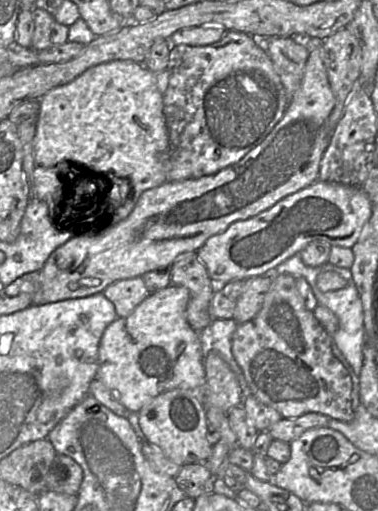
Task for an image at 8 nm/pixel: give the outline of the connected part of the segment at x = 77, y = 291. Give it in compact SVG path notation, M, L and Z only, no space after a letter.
M322 42L322 45L317 45L310 51L300 87L291 96L288 107L281 120L275 125L271 133L260 144L250 150L240 161L212 175L203 176L196 179L186 179L183 181L166 181L158 187L148 189L140 195L133 211L124 220L114 225L107 225L100 230L93 230L93 233L83 233L78 236L74 236L66 241L63 245L55 249L50 254L44 266L40 270L40 286L34 294L32 305L41 305L61 300L87 297L103 292L107 286L118 280L141 277L143 274L153 270L168 270L180 254L190 251L197 252L197 250L210 237L224 232L232 223L254 217L260 212L269 209L281 199L296 193L317 181L321 159L327 147L329 146L334 131L334 129L330 129L328 127L328 117L335 107L335 97L329 83L328 74L323 59L324 49Z

